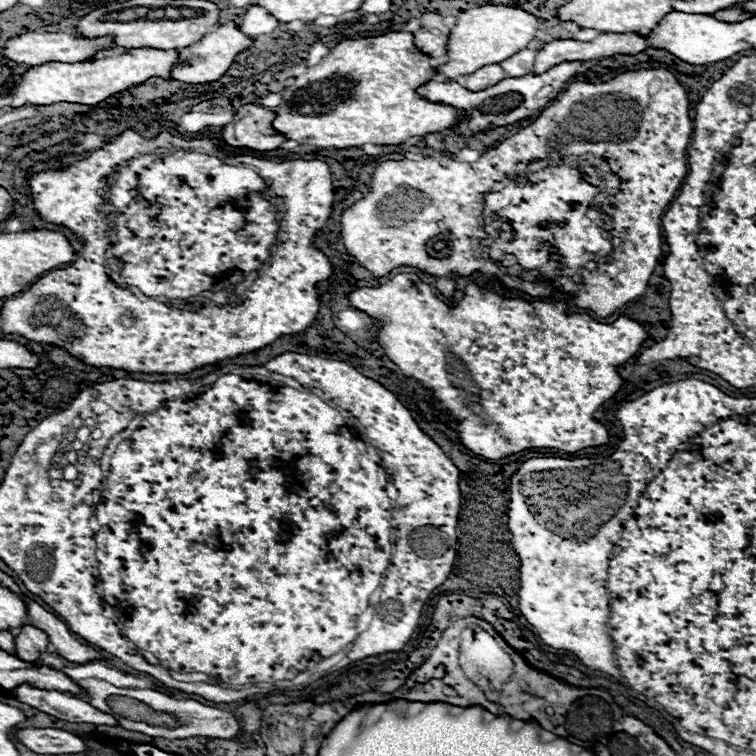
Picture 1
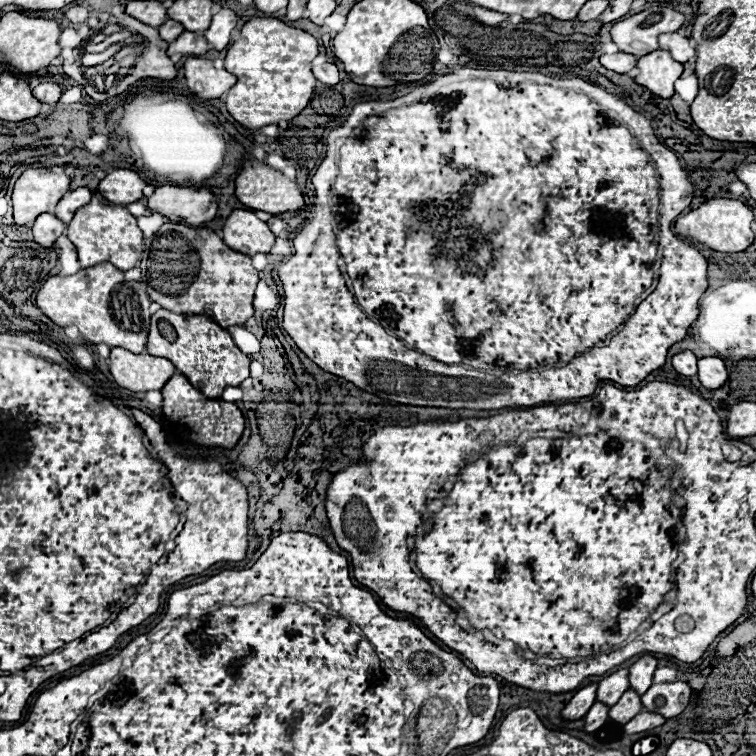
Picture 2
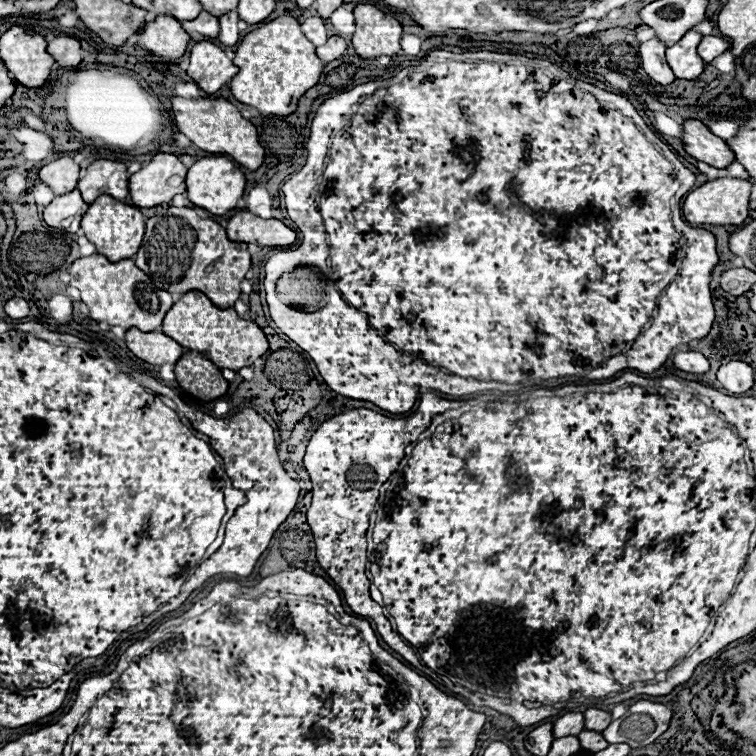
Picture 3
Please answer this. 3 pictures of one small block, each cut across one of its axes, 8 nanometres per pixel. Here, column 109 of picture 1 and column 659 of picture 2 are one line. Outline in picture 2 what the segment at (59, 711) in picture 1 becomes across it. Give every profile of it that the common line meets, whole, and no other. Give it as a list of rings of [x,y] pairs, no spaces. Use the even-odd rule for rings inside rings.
[[[642,710],[640,714],[636,714],[628,724],[624,724],[624,732],[626,734],[636,734],[636,732],[644,732],[644,730],[652,730],[656,726],[662,726],[666,722],[666,718],[662,718],[660,714]]]

